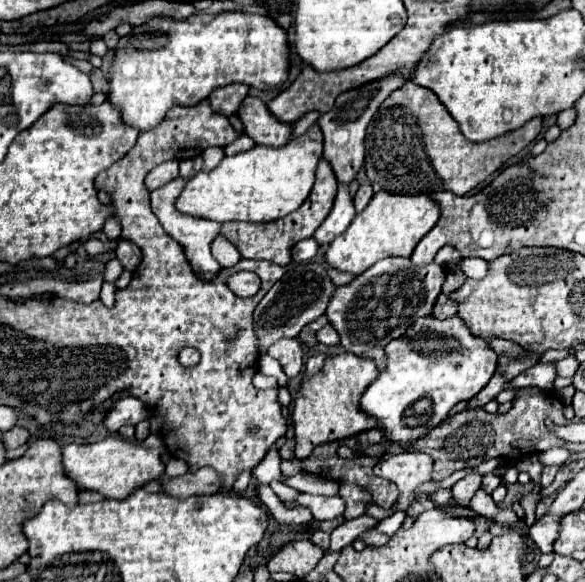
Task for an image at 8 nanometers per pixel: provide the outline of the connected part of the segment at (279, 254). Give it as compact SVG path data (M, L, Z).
M321 158L317 164L317 178L313 184L313 190L309 198L291 214L283 216L281 220L273 220L267 224L251 224L251 222L227 222L221 226L221 234L241 252L243 258L253 258L253 260L269 260L273 264L287 266L291 262L291 250L293 246L303 240L313 236L313 232L319 228L319 224L327 218L333 198L337 194L337 178L331 168L331 164Z

